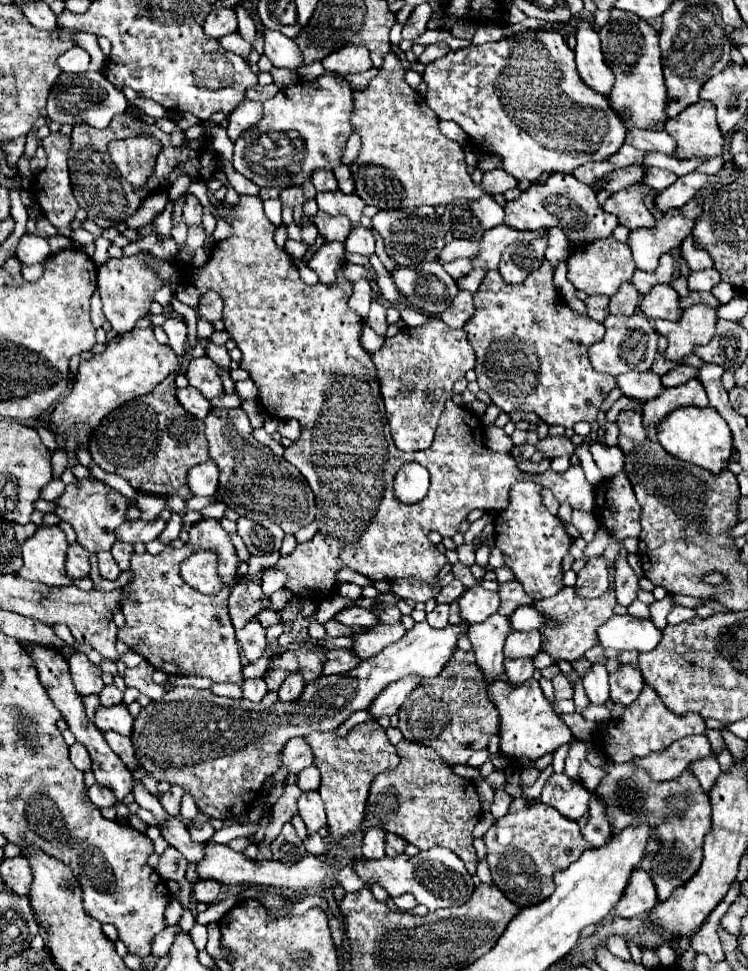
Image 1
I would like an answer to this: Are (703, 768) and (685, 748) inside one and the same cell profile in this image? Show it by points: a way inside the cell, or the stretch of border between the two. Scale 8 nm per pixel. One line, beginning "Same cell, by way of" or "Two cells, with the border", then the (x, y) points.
Two cells, with the border (689, 768), (689, 766), (692, 763), (694, 763), (694, 761), (698, 761), (698, 759), (705, 759), (706, 757), (709, 757), (713, 754)

